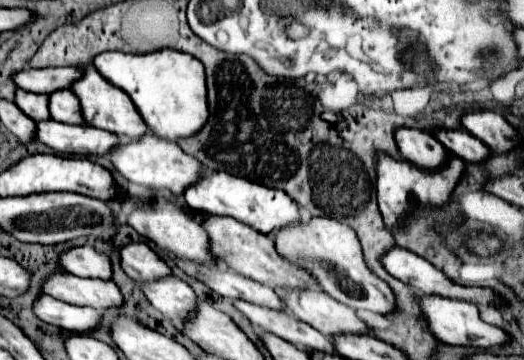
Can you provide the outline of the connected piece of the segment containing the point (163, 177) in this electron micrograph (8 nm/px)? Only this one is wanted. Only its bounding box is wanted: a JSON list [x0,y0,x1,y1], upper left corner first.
[108,133,206,195]

